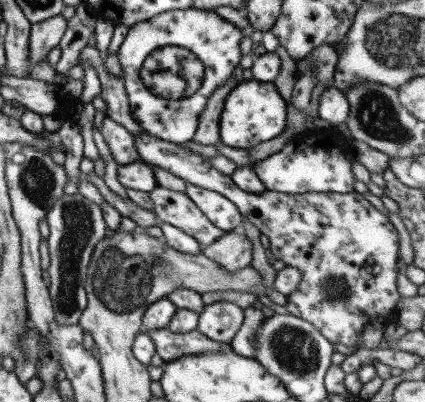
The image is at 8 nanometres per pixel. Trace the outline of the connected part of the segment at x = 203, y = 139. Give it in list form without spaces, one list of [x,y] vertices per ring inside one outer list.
[[[232,75],[232,79],[226,85],[218,87],[210,95],[205,110],[200,113],[199,125],[192,139],[194,144],[214,146],[214,143],[220,142],[220,116],[226,96],[238,83],[236,77]]]

